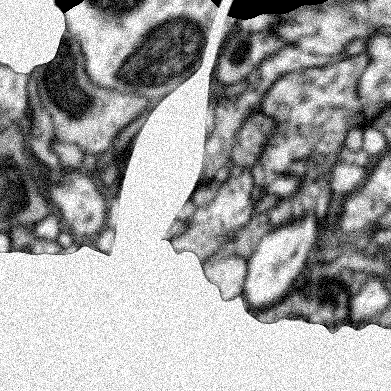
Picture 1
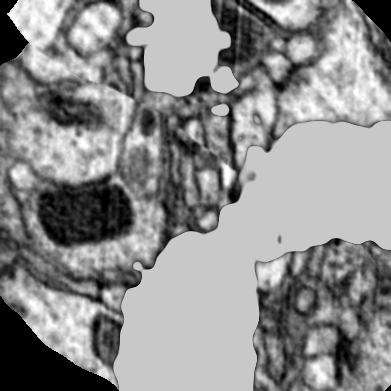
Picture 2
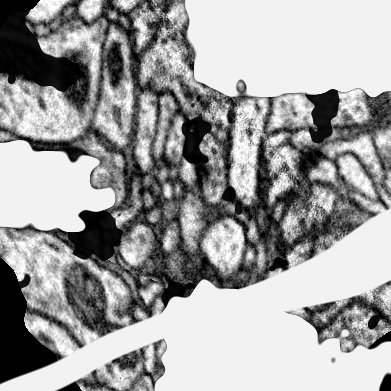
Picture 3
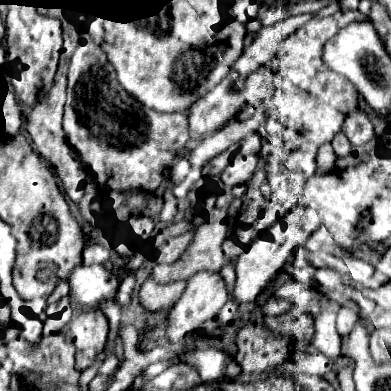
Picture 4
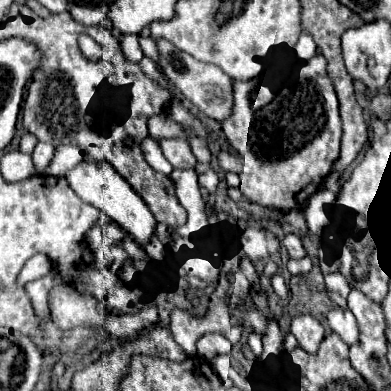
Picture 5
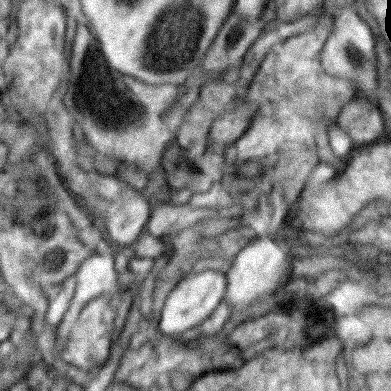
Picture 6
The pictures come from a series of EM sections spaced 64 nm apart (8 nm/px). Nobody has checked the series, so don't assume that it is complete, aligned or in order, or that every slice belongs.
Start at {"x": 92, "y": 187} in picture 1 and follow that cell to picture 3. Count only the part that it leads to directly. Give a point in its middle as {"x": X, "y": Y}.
{"x": 142, "y": 243}

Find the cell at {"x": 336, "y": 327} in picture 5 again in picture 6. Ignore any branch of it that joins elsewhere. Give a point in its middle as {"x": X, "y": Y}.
{"x": 59, "y": 308}

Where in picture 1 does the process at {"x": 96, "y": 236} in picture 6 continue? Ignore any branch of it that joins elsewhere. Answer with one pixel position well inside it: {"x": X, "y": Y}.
{"x": 49, "y": 229}

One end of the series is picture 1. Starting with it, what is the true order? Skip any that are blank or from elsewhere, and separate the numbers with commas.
1, 6, 4, 3, 5, 2

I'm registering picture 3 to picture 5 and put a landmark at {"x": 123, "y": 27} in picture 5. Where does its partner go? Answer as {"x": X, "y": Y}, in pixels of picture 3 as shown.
{"x": 131, "y": 6}

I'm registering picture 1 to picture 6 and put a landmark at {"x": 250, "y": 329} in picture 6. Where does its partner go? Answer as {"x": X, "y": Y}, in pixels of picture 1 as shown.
{"x": 271, "y": 316}

